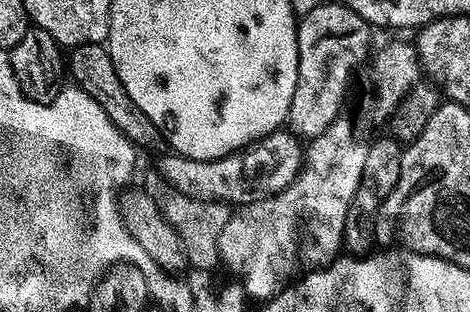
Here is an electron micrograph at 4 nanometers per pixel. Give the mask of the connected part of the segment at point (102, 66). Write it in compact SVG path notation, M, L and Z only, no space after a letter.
M92 42L72 47L67 54L67 74L77 81L74 83L79 89L87 92L87 96L91 96L91 100L99 104L99 108L103 108L103 112L107 112L111 124L115 124L115 128L119 128L119 132L123 132L123 136L129 139L134 147L142 148L141 146L149 146L152 142L162 141L157 126L151 124L151 120L138 108L135 100L127 96L127 88L123 88L119 72L115 72L115 64L109 55L108 45Z

